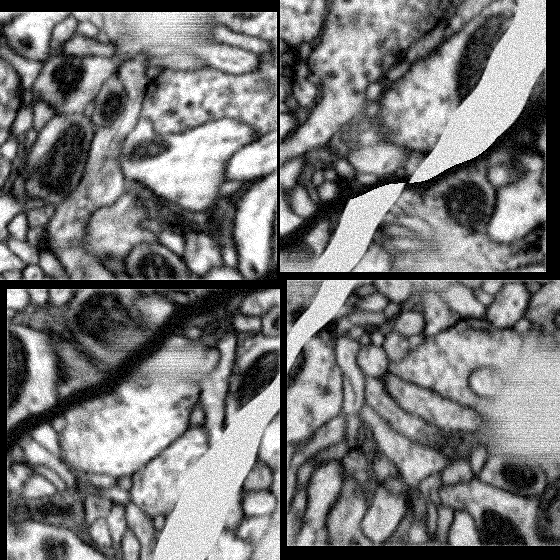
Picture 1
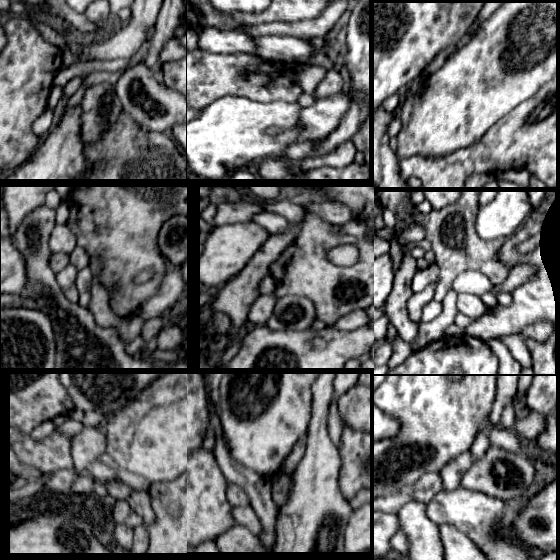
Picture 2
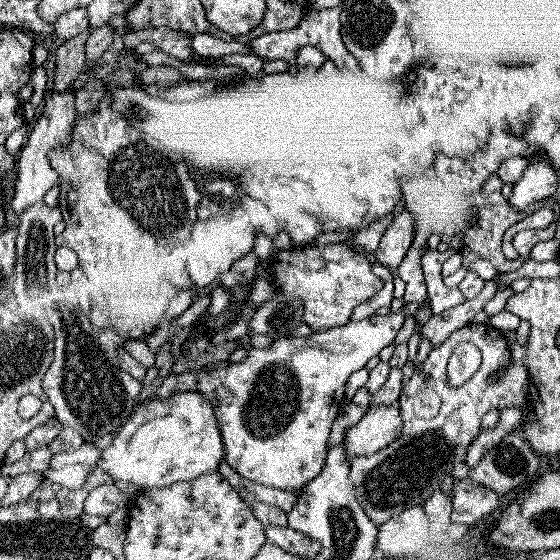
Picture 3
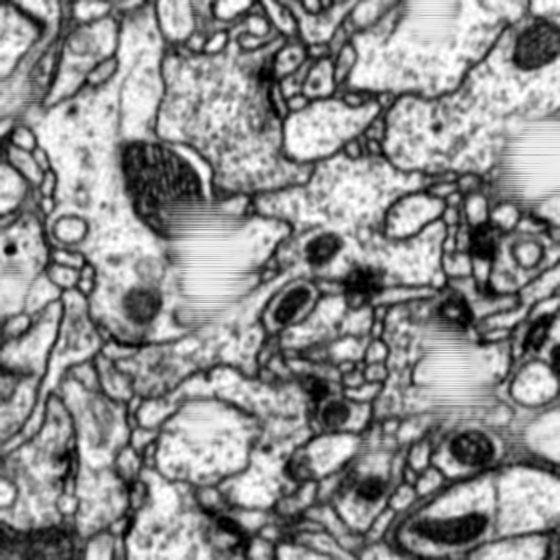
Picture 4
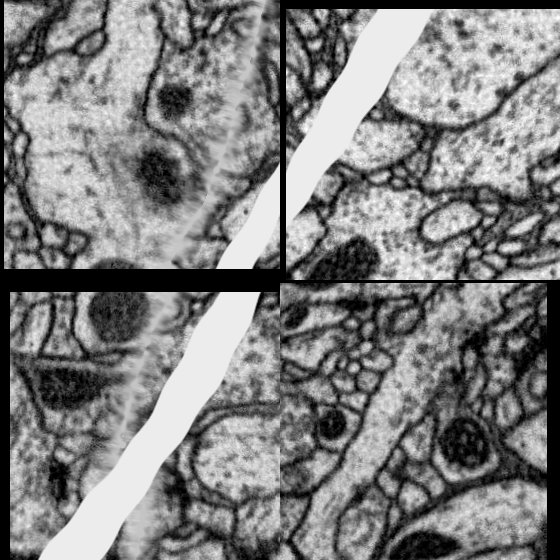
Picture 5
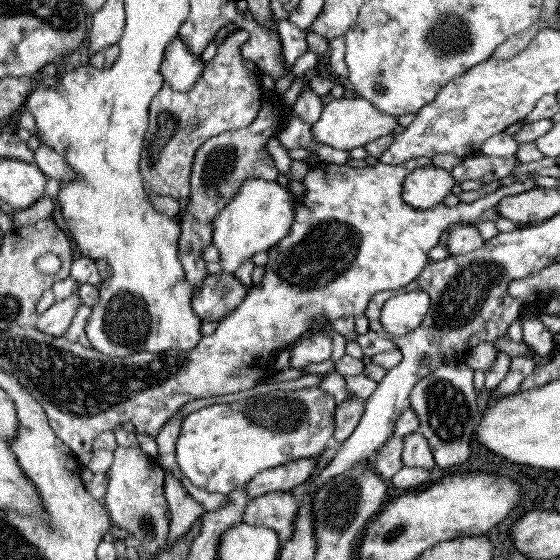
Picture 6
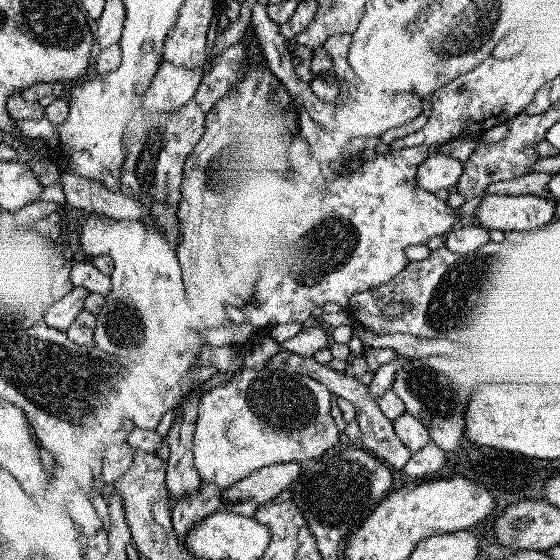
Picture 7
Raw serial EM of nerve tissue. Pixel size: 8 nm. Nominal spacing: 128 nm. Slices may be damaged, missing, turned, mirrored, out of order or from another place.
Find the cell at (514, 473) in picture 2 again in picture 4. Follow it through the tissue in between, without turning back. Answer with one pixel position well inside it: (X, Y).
(470, 449)

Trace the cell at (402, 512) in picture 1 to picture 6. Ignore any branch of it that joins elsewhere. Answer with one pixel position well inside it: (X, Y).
(408, 479)

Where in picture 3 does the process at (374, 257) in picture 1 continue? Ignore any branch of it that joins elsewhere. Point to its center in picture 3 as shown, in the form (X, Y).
(397, 239)

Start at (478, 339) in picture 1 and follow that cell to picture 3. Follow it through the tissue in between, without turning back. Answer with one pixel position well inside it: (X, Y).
(438, 424)

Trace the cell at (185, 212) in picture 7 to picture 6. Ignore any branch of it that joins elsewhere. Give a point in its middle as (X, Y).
(224, 161)

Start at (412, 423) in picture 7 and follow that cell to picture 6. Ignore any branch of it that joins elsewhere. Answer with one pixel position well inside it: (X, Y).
(416, 452)

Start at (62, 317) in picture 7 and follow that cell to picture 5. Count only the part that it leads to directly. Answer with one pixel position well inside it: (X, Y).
(29, 341)

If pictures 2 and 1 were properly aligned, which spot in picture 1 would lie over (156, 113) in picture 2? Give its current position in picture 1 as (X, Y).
(132, 142)

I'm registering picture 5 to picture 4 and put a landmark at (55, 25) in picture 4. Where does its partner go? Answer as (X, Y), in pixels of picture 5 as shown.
(39, 2)

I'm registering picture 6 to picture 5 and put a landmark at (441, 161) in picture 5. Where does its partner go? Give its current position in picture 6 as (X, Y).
(404, 140)

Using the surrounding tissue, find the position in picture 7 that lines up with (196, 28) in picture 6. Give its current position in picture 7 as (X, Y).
(194, 30)

